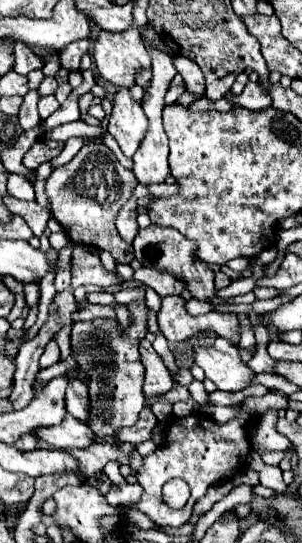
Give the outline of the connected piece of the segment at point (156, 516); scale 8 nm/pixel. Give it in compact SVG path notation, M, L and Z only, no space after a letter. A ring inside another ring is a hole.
M240 411L236 419L228 423L216 423L208 415L188 415L184 419L176 419L166 433L166 443L158 447L152 455L144 457L144 465L134 475L138 477L138 483L144 487L142 499L134 503L136 509L144 511L156 525L168 525L168 527L182 527L190 515L192 505L196 499L200 499L206 489L218 481L226 481L240 473L246 465L246 457L250 453L250 441L248 441L248 421L252 415ZM170 479L184 479L190 485L190 499L182 509L172 509L162 499L162 485Z

